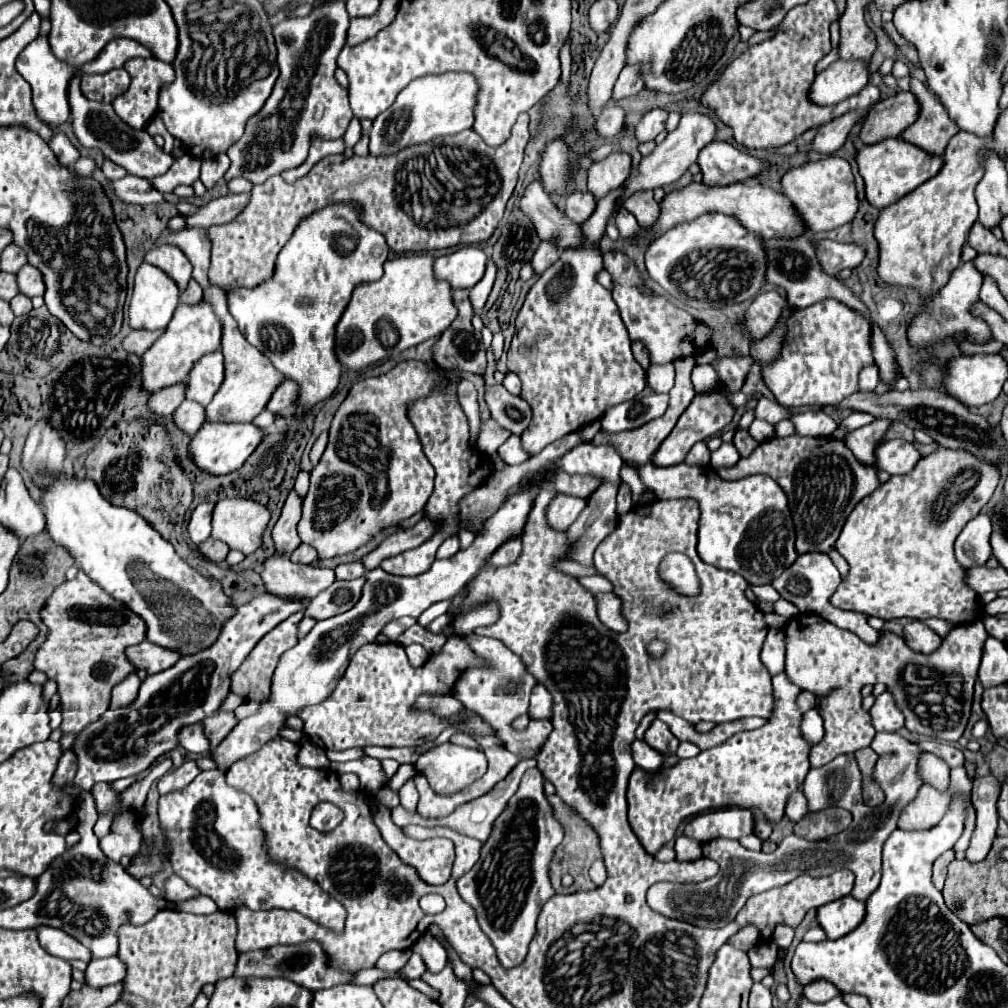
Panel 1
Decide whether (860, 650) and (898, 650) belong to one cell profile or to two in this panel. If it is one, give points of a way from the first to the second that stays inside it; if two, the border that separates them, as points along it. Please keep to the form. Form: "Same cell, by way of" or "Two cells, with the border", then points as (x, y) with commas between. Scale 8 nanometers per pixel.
Same cell, by way of (879, 652)

